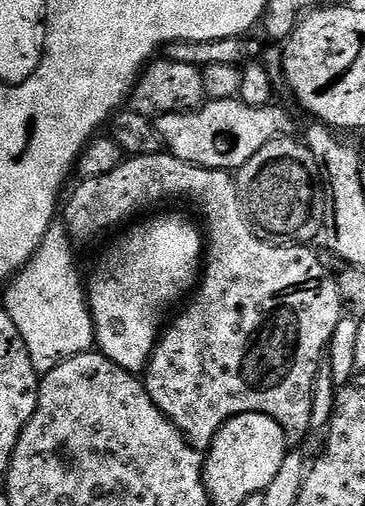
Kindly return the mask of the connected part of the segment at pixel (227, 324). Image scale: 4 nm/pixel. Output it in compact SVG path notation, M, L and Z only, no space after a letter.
M164 150L157 154L127 156L123 163L117 166L117 170L109 170L109 174L101 174L97 178L80 179L78 183L79 185L72 190L71 197L68 200L66 197L61 208L62 223L66 224L67 233L75 242L80 242L79 240L95 240L106 228L115 228L118 224L123 223L123 225L126 225L128 222L134 221L140 214L143 214L138 214L138 212L143 212L146 208L151 208L154 204L159 204L162 200L169 199L170 196L180 196L181 199L195 204L196 210L207 219L207 228L205 224L205 263L201 268L201 283L194 293L194 296L196 295L195 301L175 321L172 319L164 327L159 340L155 344L155 349L151 351L151 359L145 365L145 387L149 398L153 398L156 406L171 419L171 425L182 434L184 440L189 442L189 446L206 450L210 448L212 438L221 430L221 426L226 420L246 412L256 412L276 420L283 427L283 432L286 434L288 441L292 445L299 446L299 443L306 438L307 432L312 431L310 414L313 410L315 376L318 374L320 365L324 363L325 353L328 351L330 339L333 338L333 332L336 330L339 320L345 316L345 305L339 293L338 279L334 275L330 276L327 273L326 266L309 249L299 248L307 246L280 246L278 243L268 242L266 239L256 235L251 227L250 220L247 219L247 213L243 210L243 203L239 201L239 185L236 177L230 171L186 164Z

